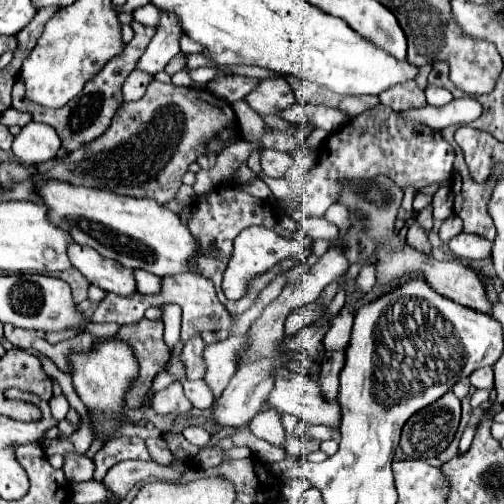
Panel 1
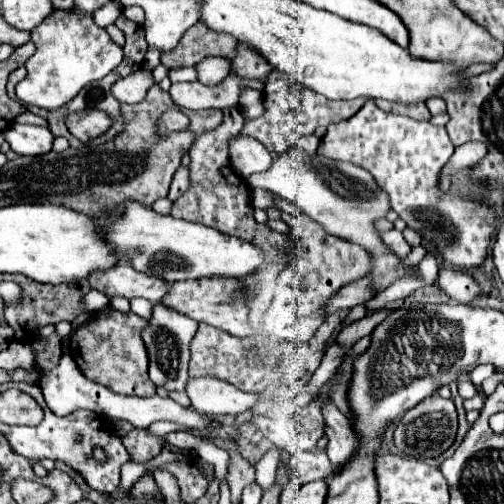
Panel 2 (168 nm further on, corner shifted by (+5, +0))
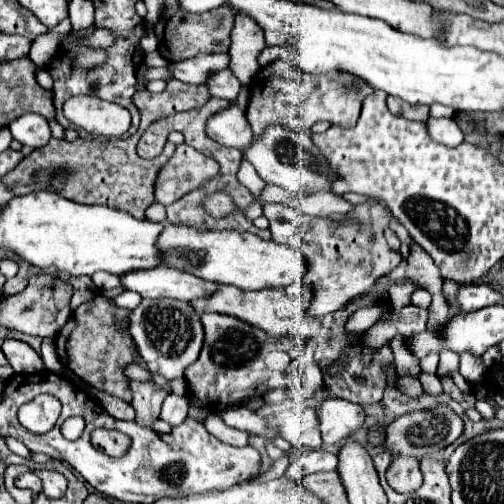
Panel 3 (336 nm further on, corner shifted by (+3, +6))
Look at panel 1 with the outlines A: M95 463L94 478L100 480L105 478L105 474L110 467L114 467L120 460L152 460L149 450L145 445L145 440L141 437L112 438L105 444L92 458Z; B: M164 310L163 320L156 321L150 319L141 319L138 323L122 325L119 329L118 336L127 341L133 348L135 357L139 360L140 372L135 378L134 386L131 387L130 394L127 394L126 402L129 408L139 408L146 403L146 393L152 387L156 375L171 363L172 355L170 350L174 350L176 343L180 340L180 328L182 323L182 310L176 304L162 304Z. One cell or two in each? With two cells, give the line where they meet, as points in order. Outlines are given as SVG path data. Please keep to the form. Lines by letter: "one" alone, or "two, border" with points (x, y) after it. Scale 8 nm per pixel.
A: one
B: two, border (162, 320), (163, 342), (169, 350)

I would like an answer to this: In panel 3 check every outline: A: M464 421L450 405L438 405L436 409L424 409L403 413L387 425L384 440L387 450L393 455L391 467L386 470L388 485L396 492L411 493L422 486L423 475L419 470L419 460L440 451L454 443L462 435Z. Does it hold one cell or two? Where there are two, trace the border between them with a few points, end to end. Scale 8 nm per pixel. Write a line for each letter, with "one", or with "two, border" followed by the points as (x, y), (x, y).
A: one

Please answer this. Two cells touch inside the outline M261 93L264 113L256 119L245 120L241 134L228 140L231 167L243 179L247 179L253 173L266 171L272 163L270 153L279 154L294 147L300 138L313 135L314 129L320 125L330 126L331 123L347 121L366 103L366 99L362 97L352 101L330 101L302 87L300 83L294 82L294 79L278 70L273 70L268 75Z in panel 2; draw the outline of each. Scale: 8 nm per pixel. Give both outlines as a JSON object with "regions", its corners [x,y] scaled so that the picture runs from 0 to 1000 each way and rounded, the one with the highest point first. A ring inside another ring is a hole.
{"regions":[[[[542,139],[532,149],[518,185],[524,224],[508,236],[486,238],[478,266],[504,272],[520,284],[522,292],[528,292],[532,302],[546,306],[583,292],[595,274],[621,268],[623,256],[635,248],[655,250],[657,244],[688,240],[726,204],[726,196],[718,192],[698,196],[698,200],[655,200],[599,173],[595,165],[583,163],[583,157],[562,149],[552,139]]],[[[468,268],[452,278],[458,331],[482,355],[502,343],[522,343],[540,323],[540,308],[504,272]]]]}

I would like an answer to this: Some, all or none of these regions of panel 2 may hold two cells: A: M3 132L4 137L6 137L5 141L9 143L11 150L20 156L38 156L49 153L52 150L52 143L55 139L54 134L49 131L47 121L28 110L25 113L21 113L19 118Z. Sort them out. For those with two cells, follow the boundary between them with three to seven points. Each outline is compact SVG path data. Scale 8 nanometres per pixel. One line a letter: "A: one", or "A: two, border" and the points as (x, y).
A: two, border (15, 121), (32, 124), (48, 128)

